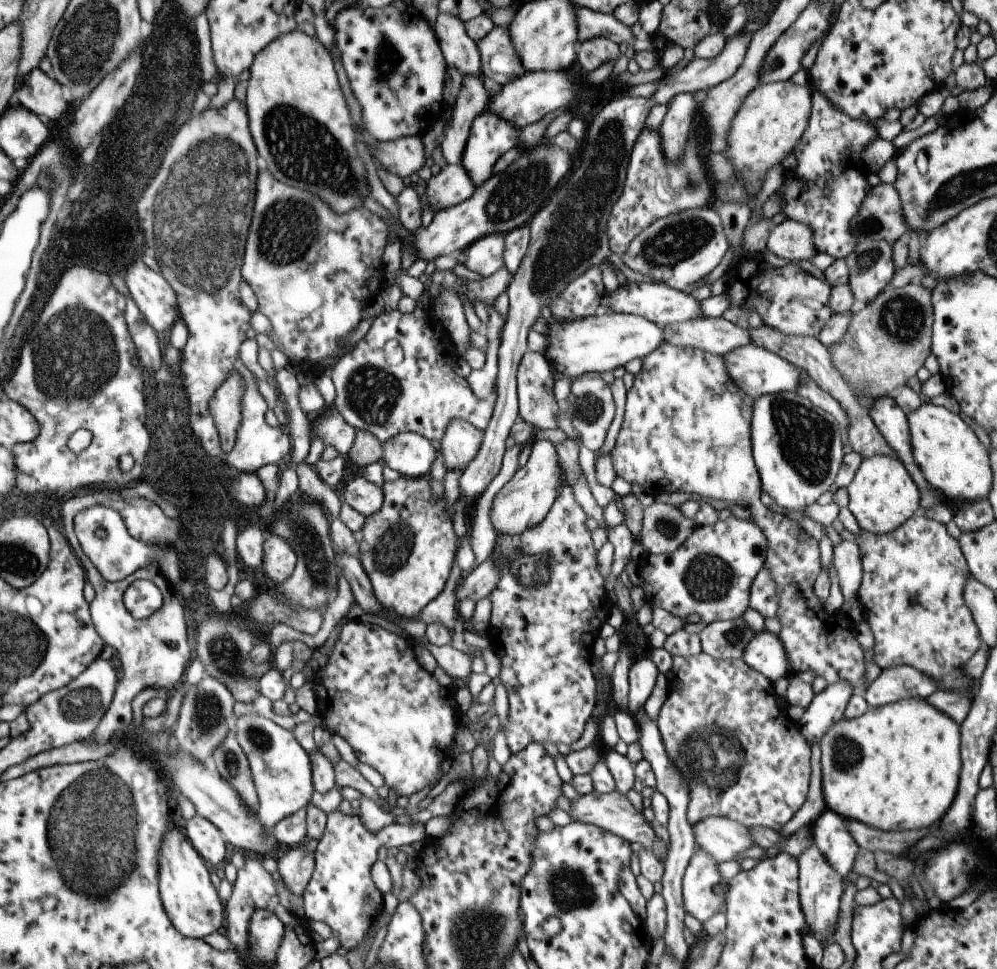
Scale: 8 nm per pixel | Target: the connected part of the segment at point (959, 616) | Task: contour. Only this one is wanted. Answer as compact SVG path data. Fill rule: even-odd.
M918 511L887 534L874 534L860 529L854 543L859 550L862 568L856 600L861 619L867 623L873 634L871 650L875 666L885 669L908 665L933 678L940 690L974 696L978 680L965 676L961 666L965 666L965 662L975 654L981 640L961 596L970 573L957 540L947 534L943 524L923 516L923 512Z

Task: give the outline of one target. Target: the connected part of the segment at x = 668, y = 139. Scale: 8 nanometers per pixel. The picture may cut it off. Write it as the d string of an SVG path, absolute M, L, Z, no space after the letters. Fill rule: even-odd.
M679 93L668 104L667 113L657 129L661 152L667 162L677 162L683 156L685 142L691 130L697 102L693 93Z

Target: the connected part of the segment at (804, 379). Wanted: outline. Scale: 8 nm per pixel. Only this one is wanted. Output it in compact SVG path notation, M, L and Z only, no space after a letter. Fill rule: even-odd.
M804 371L799 372L799 384L797 384L796 394L809 400L813 406L827 412L835 420L841 436L845 437L849 422L847 422L847 416L845 416L841 404L817 386Z

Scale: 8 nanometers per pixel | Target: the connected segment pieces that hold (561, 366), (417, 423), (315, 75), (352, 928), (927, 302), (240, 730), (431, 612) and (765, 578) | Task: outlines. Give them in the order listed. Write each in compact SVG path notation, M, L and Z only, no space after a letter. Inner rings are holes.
M547 306L539 308L539 314L547 322L547 347L543 356L553 376L559 378L559 374L565 378L575 379L587 372L598 372L608 376L617 367L623 367L625 363L634 358L641 361L647 354L657 350L657 346L663 344L663 332L661 327L631 314L607 312L601 316L591 316L579 320L553 320Z
M423 293L411 314L401 314L396 309L385 309L371 321L371 326L362 332L360 340L351 346L350 352L343 354L337 360L337 364L328 371L335 390L333 410L355 431L365 430L375 436L381 444L403 432L419 434L429 442L440 442L445 426L451 420L465 420L474 428L485 431L491 419L495 394L491 392L489 398L483 398L483 400L475 398L473 392L469 390L466 378L459 378L453 372L457 352L453 348L454 345L443 334L429 305L430 300ZM388 340L396 340L401 348L403 358L397 366L387 364L383 356L383 346Z
M291 30L259 50L248 70L244 97L248 130L273 178L287 186L309 190L329 204L335 214L363 206L363 199L371 194L365 180L367 170L355 150L349 108L323 44L301 30Z
M338 809L329 812L323 835L316 844L313 873L303 890L304 918L323 922L337 937L341 947L355 948L382 911L382 894L375 888L370 874L377 852L381 848L411 845L424 839L424 826L420 823L413 826L392 823L373 834L361 824L356 810L352 814L343 814Z
M919 282L907 284L901 288L887 288L881 292L870 304L867 303L865 306L856 307L854 317L849 320L849 324L847 324L847 330L845 330L845 334L840 339L838 344L833 344L832 346L828 346L829 358L831 358L831 364L833 364L833 368L841 374L841 378L845 380L845 383L848 385L852 393L858 398L861 396L860 404L865 407L867 404L867 400L869 400L869 396L871 398L883 397L884 395L893 397L894 394L906 385L907 380L909 378L915 377L916 372L919 368L924 366L924 362L926 357L930 354L930 337L932 332L932 320L933 320L933 312L931 307L931 292L929 290L925 290L923 286Z
M243 714L237 718L235 738L249 766L257 796L256 818L261 828L270 830L285 816L309 806L314 794L311 764L305 750L295 740L293 732L283 730L271 720L257 714Z
M453 560L453 566L449 571L449 576L445 581L445 585L442 592L429 602L421 612L419 612L418 620L424 622L425 625L433 624L433 622L439 622L447 628L447 632L452 634L453 624L455 624L455 614L457 613L457 602L455 601L455 590L461 580L461 571Z
M759 568L759 572L749 590L748 607L755 608L765 618L774 618L777 614L779 598L777 598L777 588L773 578L769 576L767 568Z

